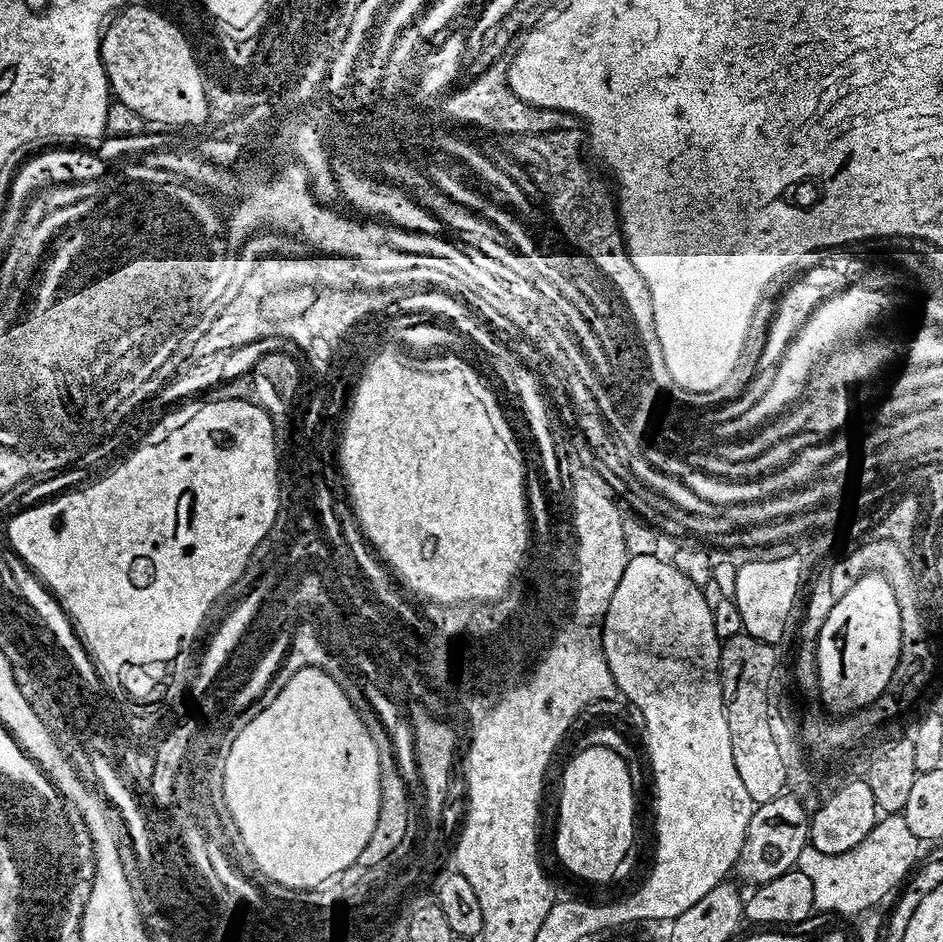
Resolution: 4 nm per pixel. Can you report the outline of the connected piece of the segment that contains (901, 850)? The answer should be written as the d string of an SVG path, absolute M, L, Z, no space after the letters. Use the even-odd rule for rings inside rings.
M884 814L862 838L862 842L842 854L822 854L822 850L817 848L804 848L800 855L798 871L810 878L810 886L814 886L814 902L819 911L863 914L870 906L874 906L874 902L878 902L878 898L891 897L905 883L906 877L921 859L920 848L921 840L916 837L914 830L910 830L910 826L906 826L906 818L902 814Z

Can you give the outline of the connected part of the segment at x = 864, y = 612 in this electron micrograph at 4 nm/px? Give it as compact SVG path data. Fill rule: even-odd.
M879 571L855 577L850 590L846 590L829 610L826 626L822 626L822 634L816 643L818 670L815 677L818 681L818 696L824 699L823 707L836 714L849 714L872 704L886 690L894 674L900 646L900 606L890 582Z

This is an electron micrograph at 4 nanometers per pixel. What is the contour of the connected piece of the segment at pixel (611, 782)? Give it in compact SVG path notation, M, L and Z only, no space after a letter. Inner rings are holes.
M581 747L578 751L576 757L573 758L572 761L569 762L568 765L564 768L564 777L560 780L560 817L556 820L556 856L558 859L561 860L562 863L565 864L566 867L569 868L570 871L573 872L576 876L581 876L584 880L608 880L611 878L612 875L615 874L616 871L620 868L620 863L623 862L624 859L628 856L628 851L632 848L632 839L636 836L636 792L632 789L632 772L628 769L629 761L625 759L625 757L621 756L620 754L616 753L614 749L610 749L608 747L590 747L590 748L583 748Z

